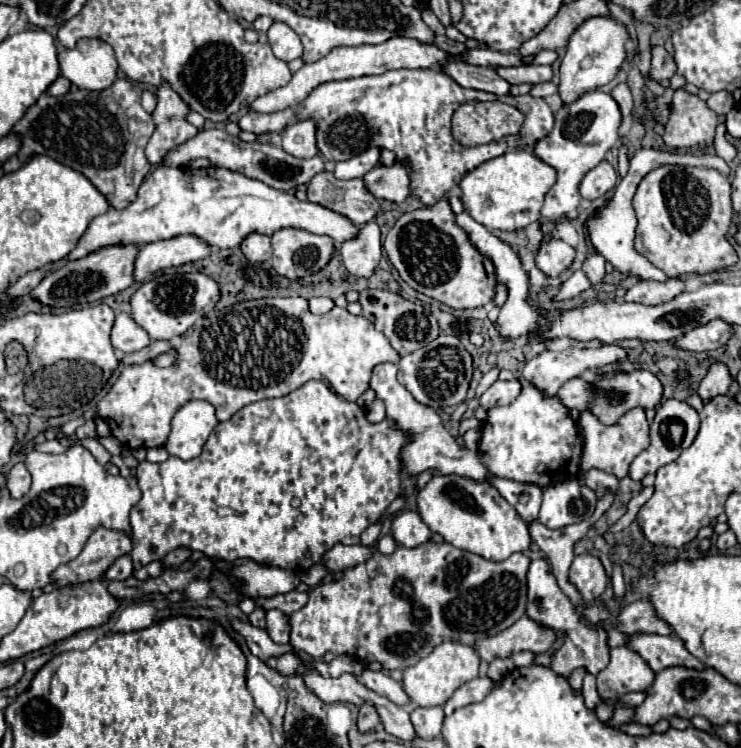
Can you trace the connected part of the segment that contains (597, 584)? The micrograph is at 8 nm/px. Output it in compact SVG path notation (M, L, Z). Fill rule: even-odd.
M580 554L574 558L570 566L570 582L576 584L584 600L590 602L590 600L596 600L604 592L608 584L608 576L604 572L602 562L596 556Z

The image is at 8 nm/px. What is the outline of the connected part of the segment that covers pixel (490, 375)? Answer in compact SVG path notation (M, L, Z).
M493 368L482 377L476 388L476 399L479 399L480 396L498 379L499 372L500 370L498 368Z

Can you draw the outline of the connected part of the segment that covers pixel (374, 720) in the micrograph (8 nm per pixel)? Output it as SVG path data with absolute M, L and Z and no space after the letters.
M370 704L360 706L356 724L358 724L358 730L360 730L360 732L372 732L374 728L378 728L380 718L378 718L378 714L376 714L376 708L370 706Z

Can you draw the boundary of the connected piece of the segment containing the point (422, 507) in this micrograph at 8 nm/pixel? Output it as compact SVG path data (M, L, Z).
M438 476L418 490L416 506L428 528L460 550L478 554L486 560L506 560L514 552L530 548L530 532L518 512L498 494L490 482L466 480L466 476Z

